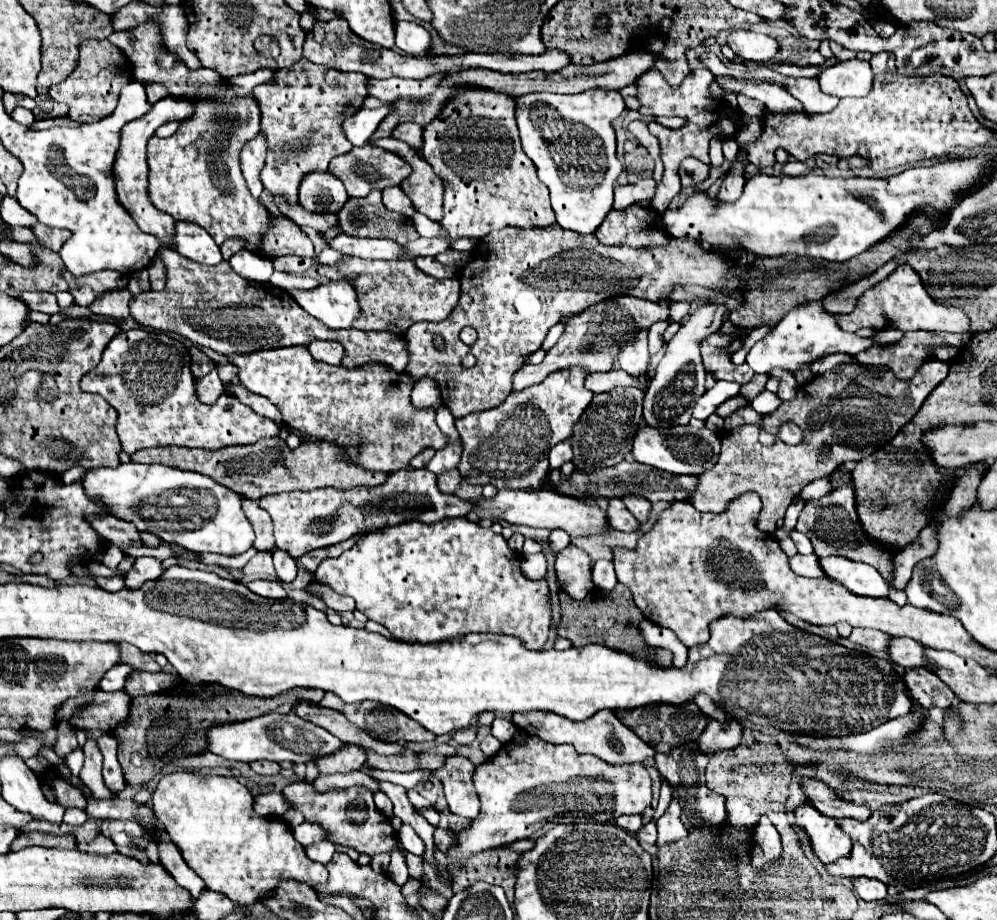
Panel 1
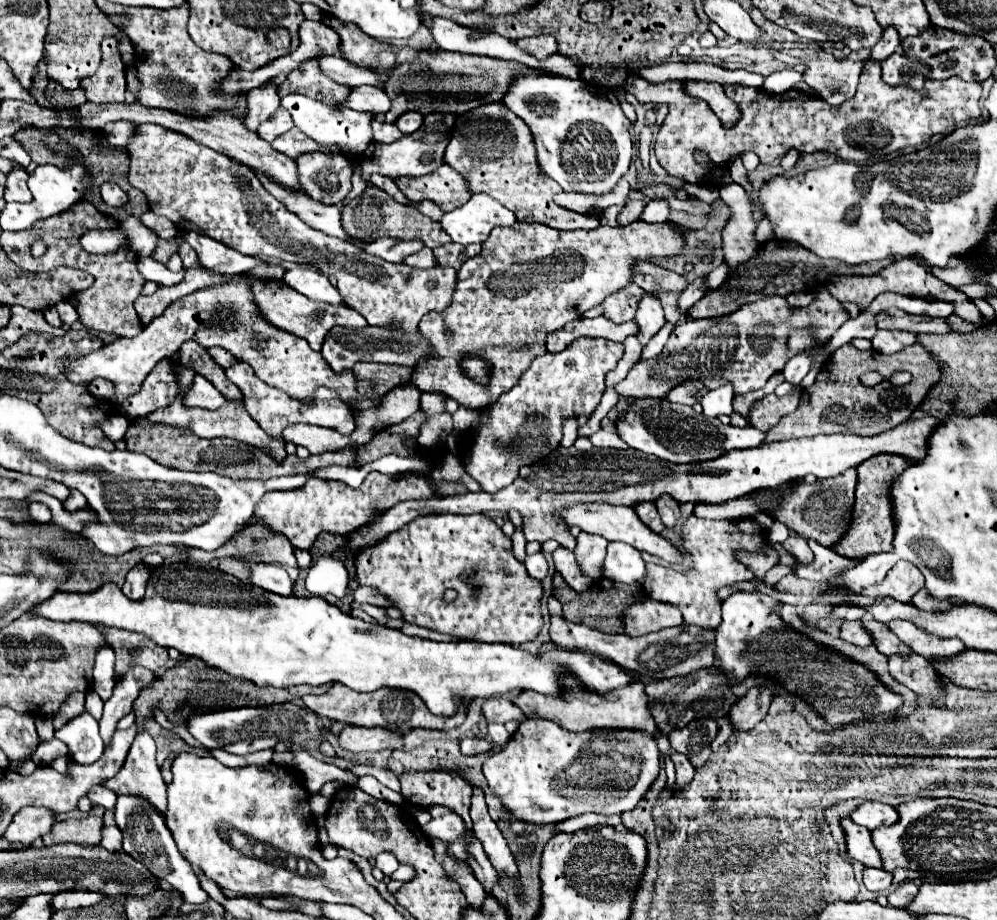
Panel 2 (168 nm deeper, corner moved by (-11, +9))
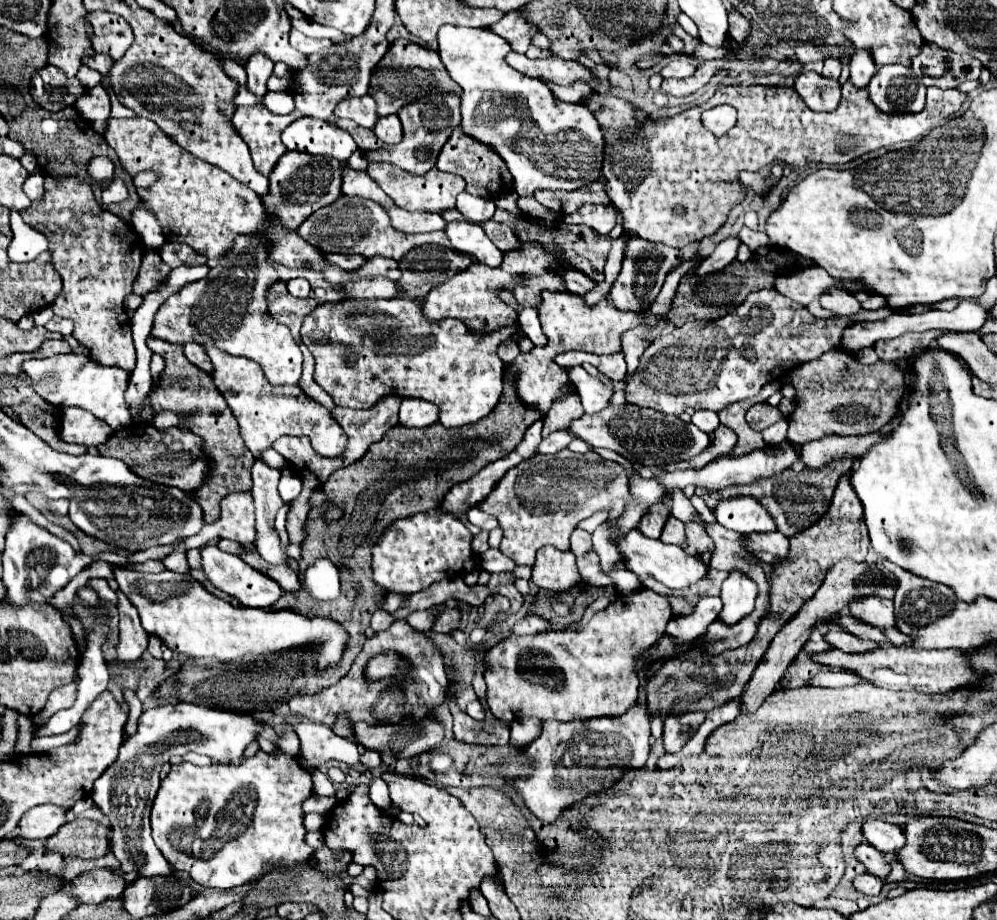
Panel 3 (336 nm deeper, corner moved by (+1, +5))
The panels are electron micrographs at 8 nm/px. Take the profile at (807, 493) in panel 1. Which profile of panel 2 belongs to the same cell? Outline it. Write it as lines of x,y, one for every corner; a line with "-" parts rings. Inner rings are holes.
919,418
907,420
901,426
895,426
877,436
855,436
855,434
821,434
813,438
797,438
783,442
765,442
759,448
731,450
713,460
713,468
709,464
669,464
663,460
649,460
645,454
637,450
615,450
615,448
593,448
589,452
581,452
575,446
563,448
557,446
543,460
523,466
519,470
519,478
495,492
467,492
461,496
433,496
427,500
407,500
395,504
387,514
381,514
375,524
361,528
351,534
351,548
363,548
367,542
379,542
387,534
399,530
407,522
429,516
429,514
505,514
509,510
517,510
523,516
523,534
527,542
545,542
557,540
567,550
575,548
575,538
569,532
567,522
557,516
557,510
569,508
579,502
609,502
621,506
635,506
639,502
655,502
659,496
667,494
679,504
685,502
725,502
731,498
739,498
749,492
757,492
769,486
781,486
785,482
801,480
807,474
815,474
817,478
829,478
835,474
843,474
847,468
855,468
861,462
877,456
877,454
897,454
907,458
909,462
917,462
925,458
927,434
931,434
931,426
939,422
937,418

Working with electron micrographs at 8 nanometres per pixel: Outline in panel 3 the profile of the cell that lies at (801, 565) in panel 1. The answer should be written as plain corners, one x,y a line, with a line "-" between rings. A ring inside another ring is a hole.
761,532
749,536
749,552
755,554
761,562
773,564
775,560
783,560
789,550
789,538
779,532

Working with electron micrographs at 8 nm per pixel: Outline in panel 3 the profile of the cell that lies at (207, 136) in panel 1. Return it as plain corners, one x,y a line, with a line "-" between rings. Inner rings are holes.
140,116
128,119
111,118
105,140
111,148
115,148
125,172
139,174
143,170
151,170
157,174
155,184
147,190
139,190
137,194
143,202
147,202
147,206
163,226
167,242
185,242
207,260
219,260
227,250
231,250
231,246
235,244
235,236
259,236
269,246
267,262
301,270
305,270
309,264
309,270
323,274
329,282
337,282
335,288
341,298
397,298
397,294
401,292
397,288
397,282
391,282
383,276
351,280
353,272
327,262
325,252
299,238
295,230
287,230
275,214
267,212
263,200
253,190
247,190
247,186
239,184
217,166
211,166
209,162
187,154
187,150
179,148
177,142
171,142
171,138
167,138
167,134
163,134
153,121

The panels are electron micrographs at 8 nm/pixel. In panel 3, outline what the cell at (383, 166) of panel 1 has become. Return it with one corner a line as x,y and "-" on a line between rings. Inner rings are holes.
435,94
427,100
419,100
401,108
397,116
403,122
403,140
395,146
383,146
379,150
365,152
365,158
367,162
387,162
399,166
409,174
425,174
435,166
437,156
453,128
461,124
461,100
455,94

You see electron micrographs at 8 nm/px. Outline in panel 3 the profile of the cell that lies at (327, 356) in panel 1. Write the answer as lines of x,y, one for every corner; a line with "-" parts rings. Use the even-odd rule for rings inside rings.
405,298
325,302
303,320
301,328
301,338
315,358
315,382
337,406
369,408
389,394
401,398
423,398
439,406
439,422
447,428
475,424
495,408
503,390
505,366
497,356
497,346
509,338
517,340
519,336
523,336
519,326
507,326
477,338
467,332
463,322
453,318
431,324
423,318
419,302

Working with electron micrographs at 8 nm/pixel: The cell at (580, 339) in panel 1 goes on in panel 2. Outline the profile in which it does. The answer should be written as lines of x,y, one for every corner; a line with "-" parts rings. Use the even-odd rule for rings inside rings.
633,282
627,284
625,288
619,288
617,292
609,294
603,300
605,306
605,316
617,324
629,322
635,318
635,306
639,304
639,298
643,298
645,290
635,286

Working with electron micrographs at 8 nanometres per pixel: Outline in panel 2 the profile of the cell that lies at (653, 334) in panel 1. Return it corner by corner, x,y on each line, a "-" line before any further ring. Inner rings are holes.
703,278
693,280
693,282
683,290
683,294
679,296
679,310
681,310
681,314
685,314
687,308
691,308
699,298
703,298
705,290
707,290
707,284
705,284

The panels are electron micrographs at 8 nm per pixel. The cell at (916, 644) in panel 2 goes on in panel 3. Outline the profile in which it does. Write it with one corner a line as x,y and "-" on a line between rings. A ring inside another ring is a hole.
859,598
859,600
849,604
849,610
857,620
879,628
895,648
911,644
911,636
903,634
897,628
895,612
893,612
893,600
887,600
887,598

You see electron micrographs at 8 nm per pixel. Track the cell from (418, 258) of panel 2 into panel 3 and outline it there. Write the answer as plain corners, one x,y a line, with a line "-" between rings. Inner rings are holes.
369,258
363,268
359,268
359,272
355,272
359,276
385,276
391,280
399,280
401,278
401,270
399,270
399,262
391,262
391,258

